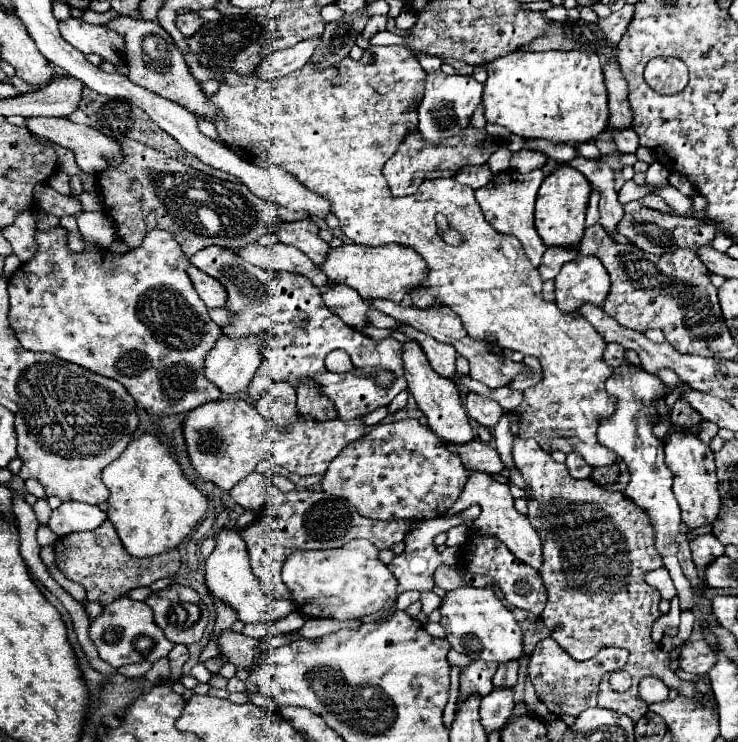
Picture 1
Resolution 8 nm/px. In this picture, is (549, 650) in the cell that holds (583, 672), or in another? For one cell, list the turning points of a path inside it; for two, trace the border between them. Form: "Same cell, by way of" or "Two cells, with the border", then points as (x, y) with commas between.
Same cell, by way of (566, 664)

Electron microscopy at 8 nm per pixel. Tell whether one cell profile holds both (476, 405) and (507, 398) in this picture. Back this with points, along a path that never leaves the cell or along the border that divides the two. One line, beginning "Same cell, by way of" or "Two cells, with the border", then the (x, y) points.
Two cells, with the border (472, 392), (478, 393), (479, 395), (482, 395), (484, 398), (497, 402), (499, 405), (501, 405), (501, 407), (503, 407), (503, 409), (507, 413)

